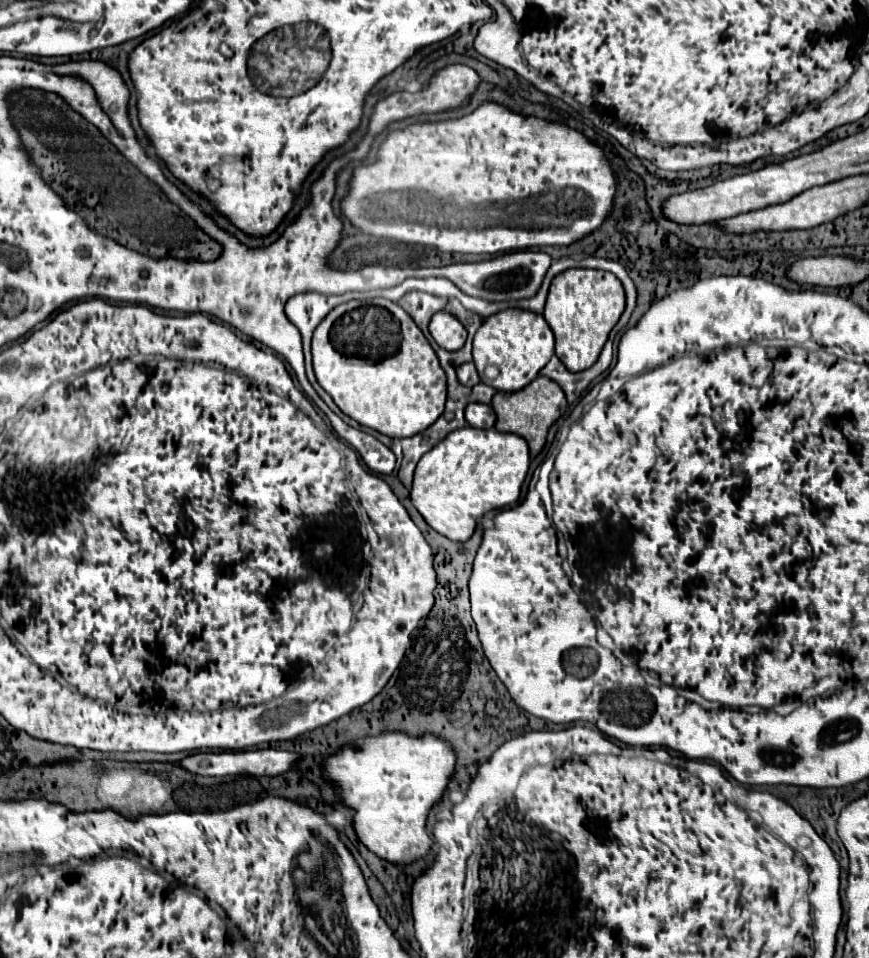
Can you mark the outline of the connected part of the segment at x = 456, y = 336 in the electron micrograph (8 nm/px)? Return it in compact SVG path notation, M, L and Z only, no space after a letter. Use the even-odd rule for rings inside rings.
M436 312L430 320L430 334L444 350L458 350L466 342L464 326L448 312Z

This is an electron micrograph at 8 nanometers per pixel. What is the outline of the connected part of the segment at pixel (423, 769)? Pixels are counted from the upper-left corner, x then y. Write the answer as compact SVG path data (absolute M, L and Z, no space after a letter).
M390 732L390 734L358 740L356 750L342 750L336 756L330 756L322 768L324 768L324 776L338 784L342 802L356 812L354 830L360 842L388 862L408 864L428 854L432 846L432 840L428 838L424 830L427 814L431 807L440 800L448 784L448 778L454 772L454 762L456 758L454 758L450 744L434 736L410 738L402 732Z

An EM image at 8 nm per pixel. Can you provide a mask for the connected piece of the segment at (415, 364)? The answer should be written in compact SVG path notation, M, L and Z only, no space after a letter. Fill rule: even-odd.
M376 298L376 300L350 300L346 304L340 304L338 308L334 308L322 320L322 324L318 324L318 328L314 330L314 336L312 336L312 360L314 360L314 372L316 372L318 384L332 396L332 400L336 402L336 406L346 416L350 416L352 420L356 420L358 424L368 426L368 428L384 434L384 436L390 436L390 438L408 438L408 436L414 436L414 434L426 430L430 424L434 424L434 420L438 420L438 416L444 410L444 402L446 402L446 374L440 368L438 356L436 356L434 348L430 346L430 342L426 340L426 336L420 332L420 328L414 324L414 320L396 302L390 302L390 300L384 300L384 298Z

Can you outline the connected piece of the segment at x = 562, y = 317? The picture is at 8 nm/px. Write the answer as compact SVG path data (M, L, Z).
M566 270L552 280L544 318L556 336L556 356L570 372L592 368L598 360L610 330L624 312L626 296L622 284L602 270Z

